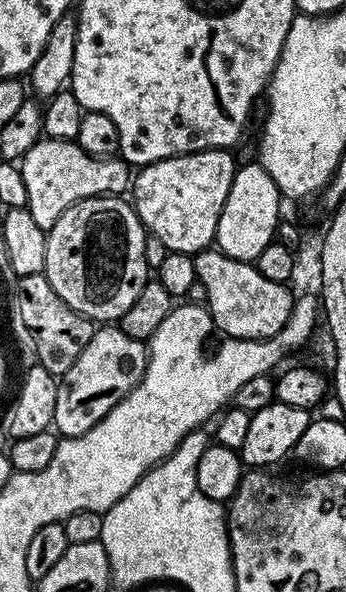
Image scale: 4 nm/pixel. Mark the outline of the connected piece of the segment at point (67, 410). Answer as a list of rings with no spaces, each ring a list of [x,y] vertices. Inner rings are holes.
[[[95,327],[88,346],[84,346],[84,350],[80,350],[80,358],[72,362],[72,370],[60,378],[53,422],[57,435],[65,438],[92,430],[96,422],[106,417],[108,410],[112,410],[141,382],[147,355],[147,345],[136,338],[128,338],[122,328]]]

